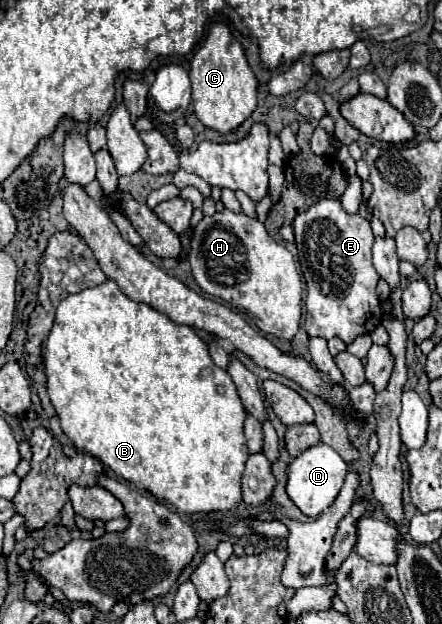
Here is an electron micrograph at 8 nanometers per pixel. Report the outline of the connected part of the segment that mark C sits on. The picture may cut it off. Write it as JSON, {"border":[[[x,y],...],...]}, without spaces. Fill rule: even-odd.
{"border":[[[225,24],[209,28],[207,42],[195,52],[189,70],[193,86],[193,112],[199,122],[219,134],[237,130],[257,108],[257,80],[245,60],[241,44],[231,36]]]}

